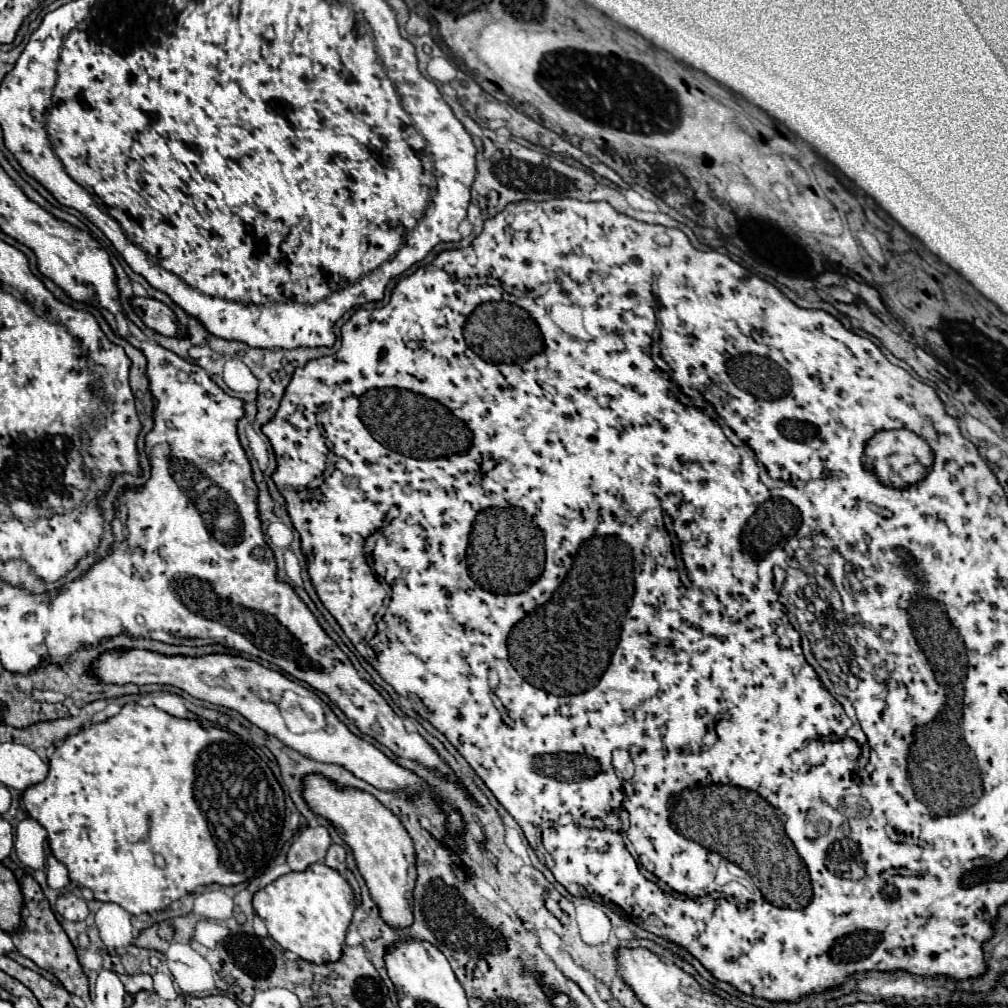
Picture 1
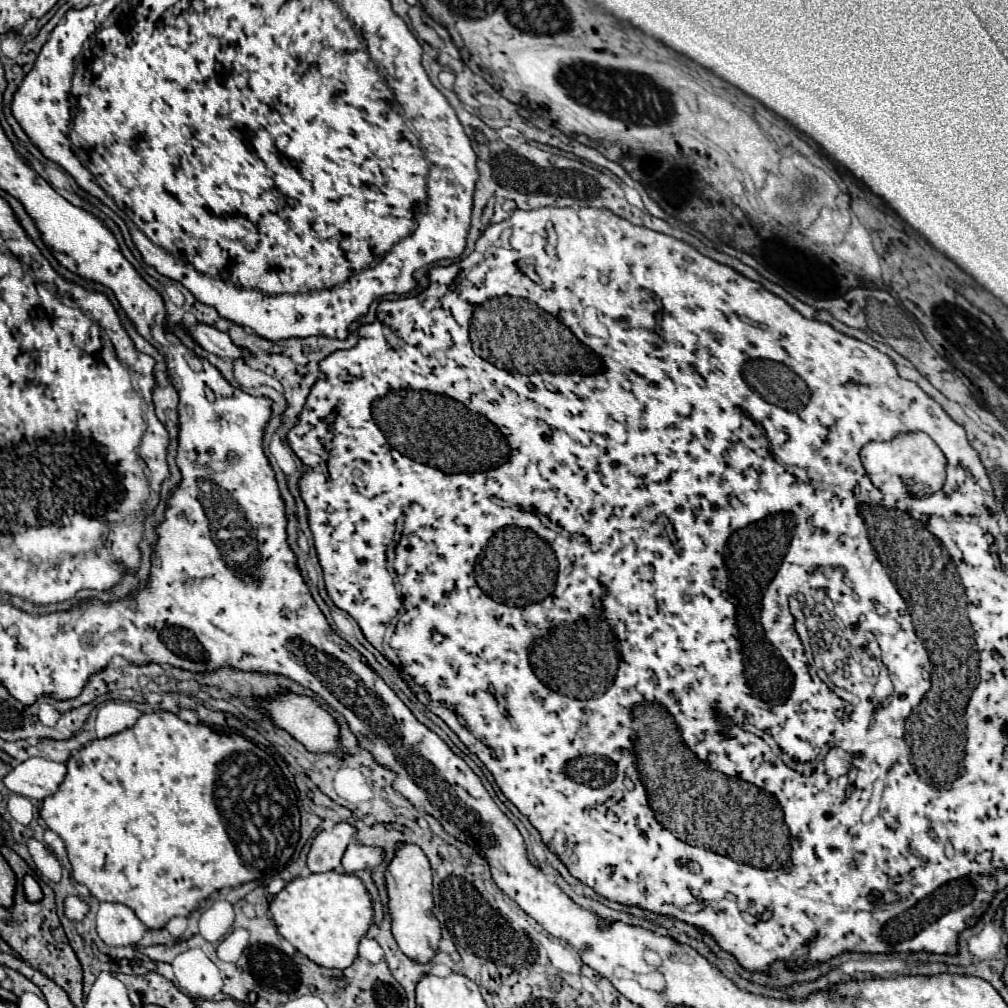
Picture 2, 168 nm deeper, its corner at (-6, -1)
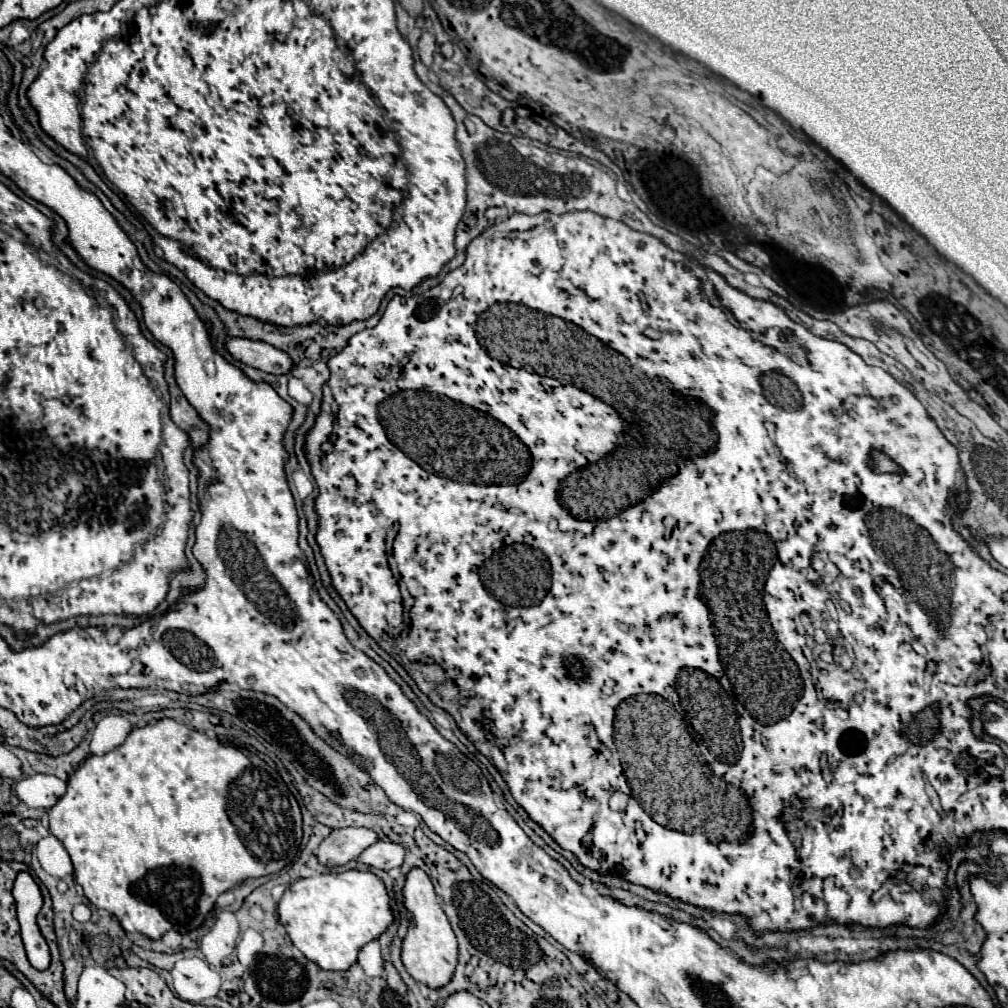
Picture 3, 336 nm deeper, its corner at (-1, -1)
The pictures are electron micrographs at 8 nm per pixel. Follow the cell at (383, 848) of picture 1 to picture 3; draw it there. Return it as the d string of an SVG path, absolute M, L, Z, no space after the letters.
M417 866L411 868L405 876L401 894L403 894L403 904L407 908L405 916L409 920L407 934L401 944L401 962L417 982L423 982L431 988L443 986L451 980L451 974L457 964L457 940L445 912L439 908L435 900L435 890L429 876Z

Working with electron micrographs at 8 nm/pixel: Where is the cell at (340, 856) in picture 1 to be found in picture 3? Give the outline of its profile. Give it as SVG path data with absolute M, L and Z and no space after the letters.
M379 840L361 852L357 856L357 862L371 868L379 868L379 870L391 870L403 864L403 856L405 856L405 848L401 844Z

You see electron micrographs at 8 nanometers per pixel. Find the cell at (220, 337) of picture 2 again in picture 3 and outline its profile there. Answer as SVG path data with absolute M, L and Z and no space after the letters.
M227 338L225 348L235 360L247 366L253 366L257 370L263 370L263 372L287 374L293 366L291 358L285 352L265 342L253 342L249 338Z

